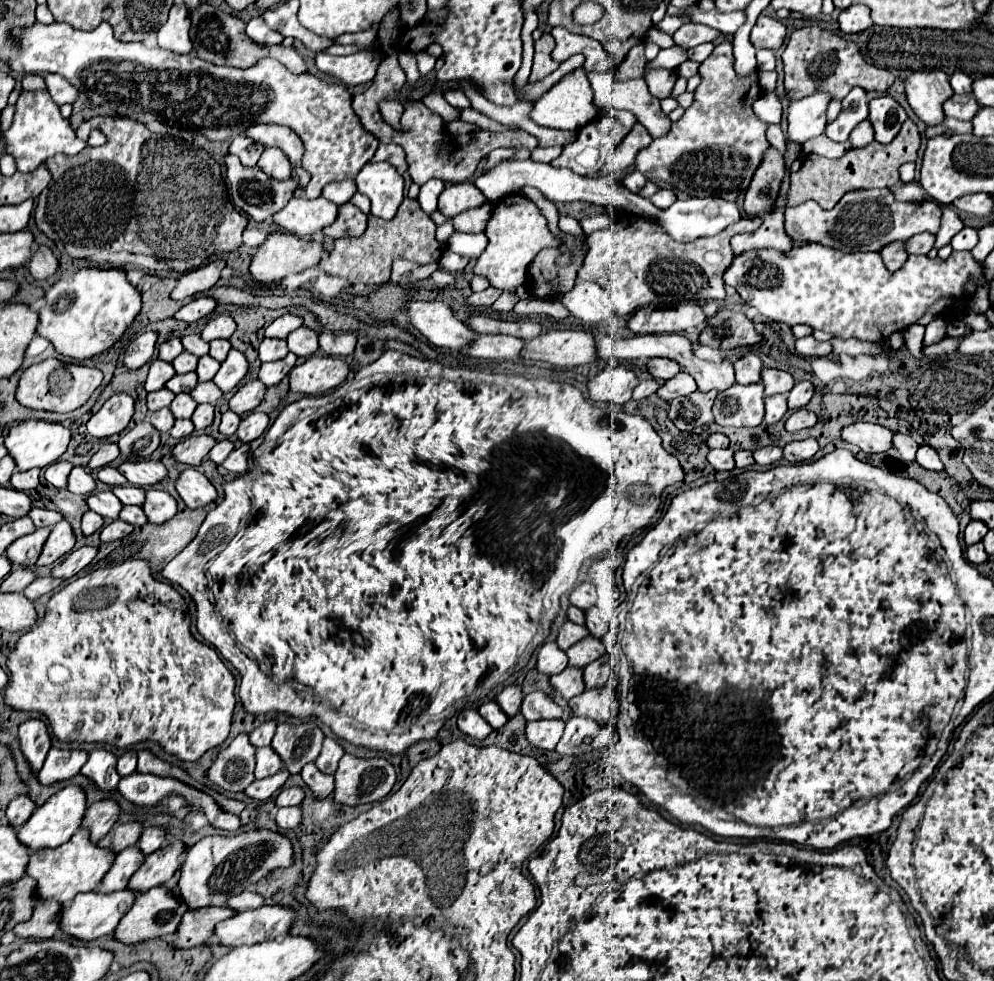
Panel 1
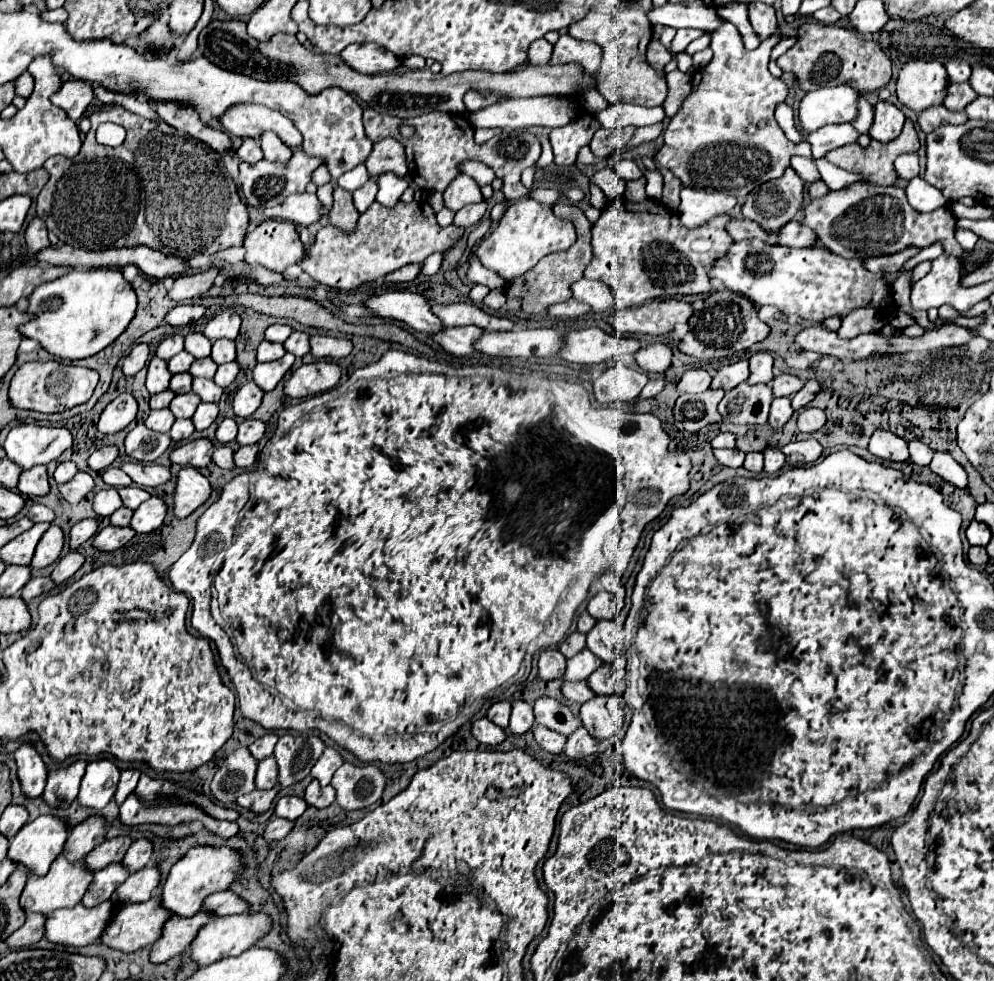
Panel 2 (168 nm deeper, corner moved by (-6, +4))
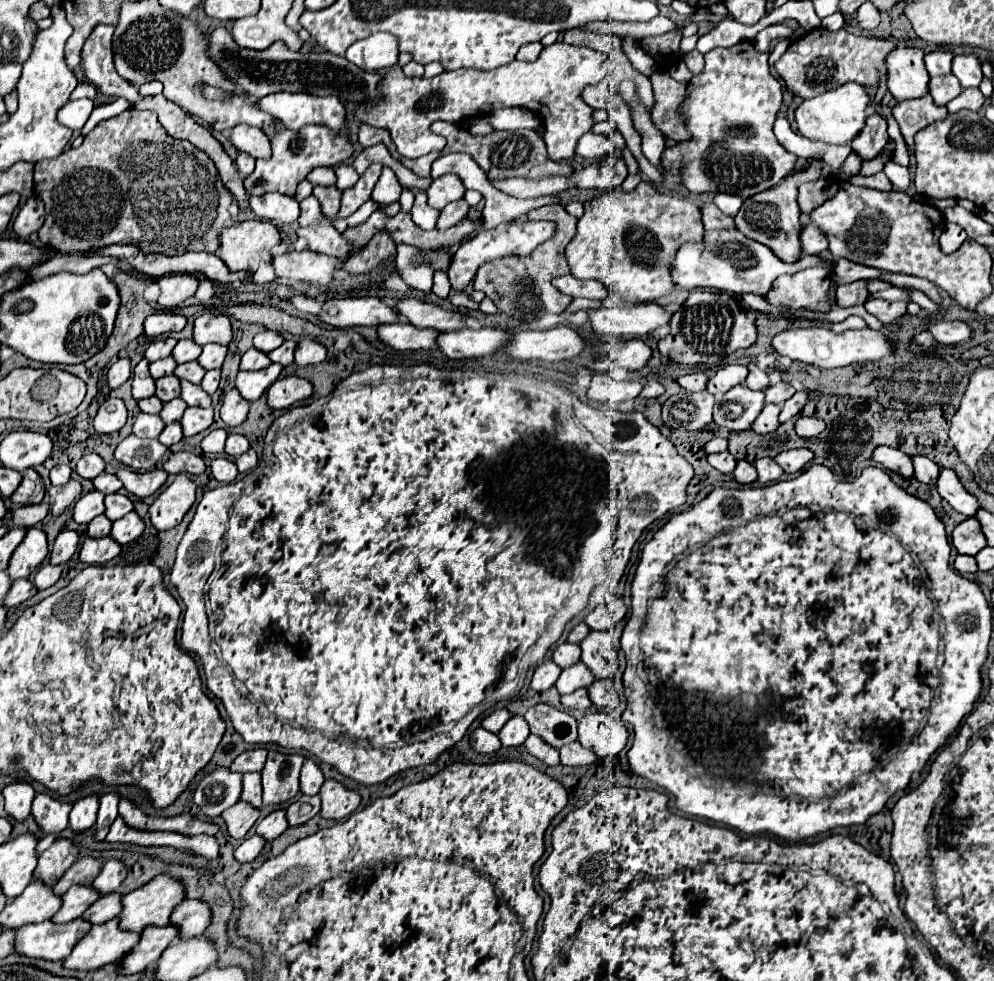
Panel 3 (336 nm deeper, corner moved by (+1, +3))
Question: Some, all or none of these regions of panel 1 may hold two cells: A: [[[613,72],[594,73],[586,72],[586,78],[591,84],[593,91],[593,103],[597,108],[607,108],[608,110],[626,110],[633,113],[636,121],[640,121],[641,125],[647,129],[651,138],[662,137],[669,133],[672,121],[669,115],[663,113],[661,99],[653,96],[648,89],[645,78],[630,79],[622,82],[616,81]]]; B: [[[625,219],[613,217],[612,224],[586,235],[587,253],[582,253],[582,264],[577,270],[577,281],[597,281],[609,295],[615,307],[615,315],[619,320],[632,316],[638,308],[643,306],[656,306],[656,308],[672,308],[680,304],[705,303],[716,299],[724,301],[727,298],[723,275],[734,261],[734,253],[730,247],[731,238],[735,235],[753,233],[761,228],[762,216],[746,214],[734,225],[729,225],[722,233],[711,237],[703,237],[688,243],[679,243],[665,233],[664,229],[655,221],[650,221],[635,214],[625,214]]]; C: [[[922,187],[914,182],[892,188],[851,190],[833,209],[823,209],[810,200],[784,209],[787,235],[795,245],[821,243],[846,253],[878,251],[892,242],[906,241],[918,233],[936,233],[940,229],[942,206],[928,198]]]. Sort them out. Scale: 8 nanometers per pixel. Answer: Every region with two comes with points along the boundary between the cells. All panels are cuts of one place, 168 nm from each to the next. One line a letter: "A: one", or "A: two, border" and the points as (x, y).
A: one
B: one
C: two, border (893, 189), (891, 193), (897, 201), (919, 202), (927, 198)

